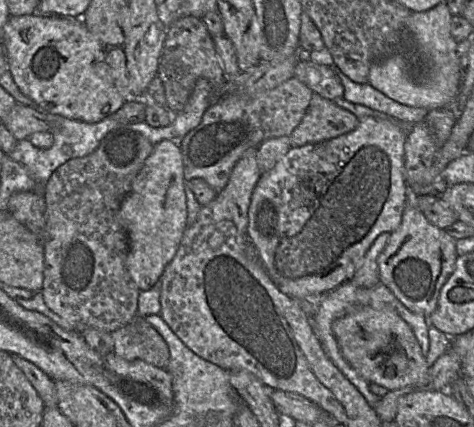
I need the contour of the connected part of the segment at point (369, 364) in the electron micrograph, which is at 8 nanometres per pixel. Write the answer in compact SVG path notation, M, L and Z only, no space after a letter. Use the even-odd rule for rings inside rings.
M358 308L336 319L332 331L344 359L369 383L383 386L388 392L404 387L432 389L429 386L430 366L420 344L408 323L394 310Z

